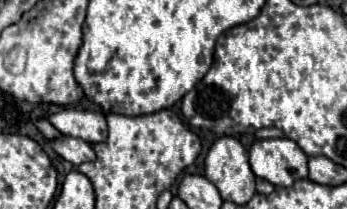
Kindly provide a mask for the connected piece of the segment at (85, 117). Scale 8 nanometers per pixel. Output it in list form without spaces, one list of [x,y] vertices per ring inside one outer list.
[[[62,110],[48,118],[64,136],[80,138],[88,144],[98,144],[106,140],[106,118],[100,112],[86,110]]]

